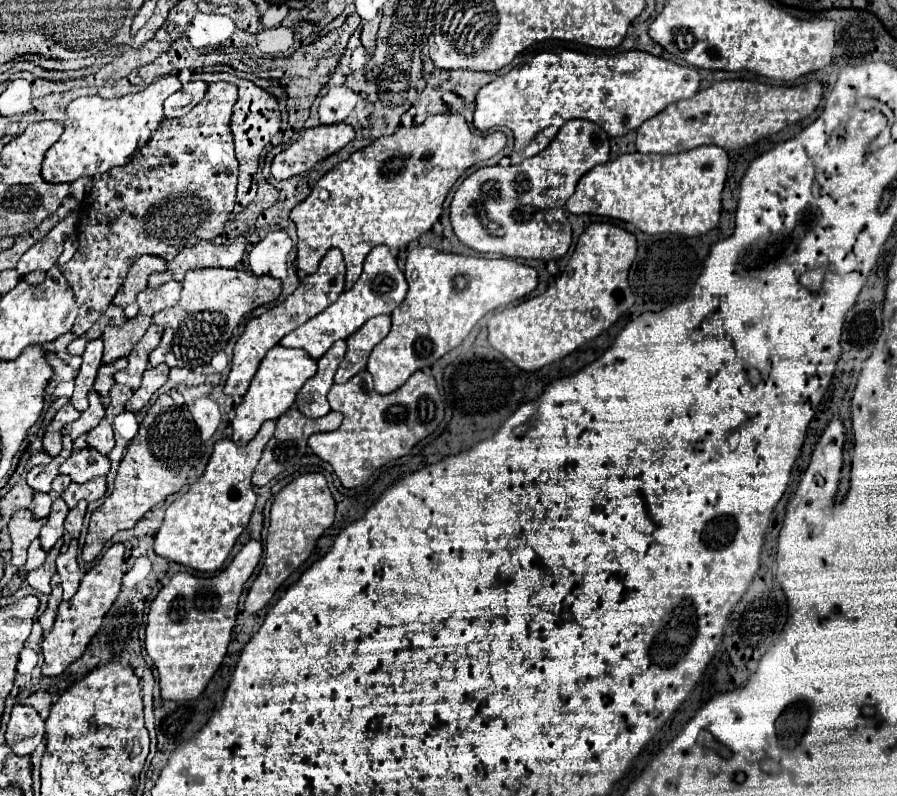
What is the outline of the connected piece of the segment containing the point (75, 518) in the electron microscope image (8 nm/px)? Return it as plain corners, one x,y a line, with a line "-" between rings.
80,500
80,502
68,512
68,518
66,518
66,532
64,532
66,542
70,542
72,538
78,538
78,536
80,536
84,512
86,512
86,504
88,504
86,500

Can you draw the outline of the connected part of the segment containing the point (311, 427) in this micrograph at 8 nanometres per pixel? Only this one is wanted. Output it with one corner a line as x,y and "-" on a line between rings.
298,408
286,410
286,412
278,418
278,422
276,422
276,432
274,432
274,436
270,438
270,442
266,444
264,454
262,454
258,466
256,466
256,470
254,470
254,474
252,474
252,484
254,484
254,486
266,486
274,476
278,476
280,472
284,472
288,466
296,464
296,462
306,454
306,442
308,442
308,438
310,438
312,434
336,430
340,424
342,424
342,414
340,414
340,412
330,412
330,414
322,416
322,418
312,420
312,418
306,418
304,414
300,414

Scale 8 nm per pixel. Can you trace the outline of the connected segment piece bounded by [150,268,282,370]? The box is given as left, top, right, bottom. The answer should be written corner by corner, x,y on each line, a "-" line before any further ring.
200,268
188,272
182,280
180,300
172,308
162,310
152,318
152,322
164,326
164,336
158,348
150,354
150,366
164,362
168,366
198,370
210,364
212,356
220,352
232,338
240,318
266,302
274,302
280,296
280,290
280,280
272,276
254,276
246,270

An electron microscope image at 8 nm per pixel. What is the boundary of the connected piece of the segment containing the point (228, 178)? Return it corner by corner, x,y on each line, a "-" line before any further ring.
230,82
208,84
204,98
188,114
164,120
164,124
160,124
160,128
152,134
152,140
144,146
144,152
138,152
130,164
112,168
104,172
104,176
94,176
92,192
80,202
80,246
76,254
60,266
74,290
80,310
72,328
74,336
82,336
112,304
114,294
122,286
126,272
136,258
152,254
170,262
184,246
198,244
200,240
212,240
222,234
236,200
238,160
234,156
234,140
230,132
230,116
236,104
236,94
238,90

